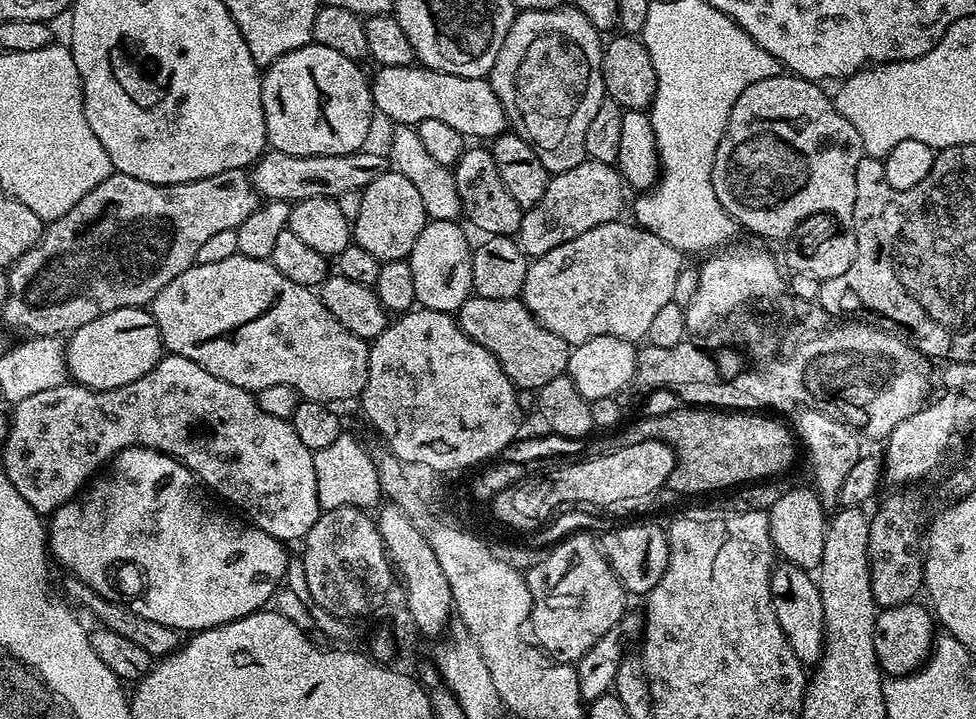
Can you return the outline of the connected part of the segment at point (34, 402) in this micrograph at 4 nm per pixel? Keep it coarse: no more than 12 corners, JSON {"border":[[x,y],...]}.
{"border":[[190,358],[11,410],[41,514],[137,446],[281,542],[322,511],[291,420]]}

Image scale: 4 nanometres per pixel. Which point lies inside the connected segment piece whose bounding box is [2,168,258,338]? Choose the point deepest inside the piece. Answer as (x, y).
(120, 246)

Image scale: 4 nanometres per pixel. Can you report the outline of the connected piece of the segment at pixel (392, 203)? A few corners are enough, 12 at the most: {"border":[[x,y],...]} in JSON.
{"border":[[389,170],[362,189],[354,240],[407,260],[428,221],[418,189]]}

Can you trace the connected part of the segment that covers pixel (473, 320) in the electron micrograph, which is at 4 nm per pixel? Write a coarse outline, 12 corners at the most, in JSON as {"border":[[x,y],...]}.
{"border":[[473,294],[458,323],[517,389],[568,371],[570,345],[520,298]]}

